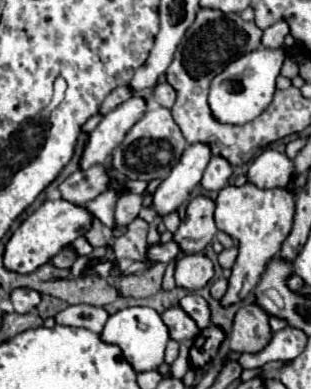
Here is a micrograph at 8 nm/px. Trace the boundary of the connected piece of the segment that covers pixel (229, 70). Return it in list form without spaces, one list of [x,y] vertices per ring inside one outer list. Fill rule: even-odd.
[[[258,48],[250,54],[244,54],[230,66],[226,66],[212,80],[212,86],[210,86],[208,102],[210,102],[214,116],[220,122],[226,122],[232,126],[240,126],[240,124],[254,120],[272,102],[272,96],[276,92],[276,78],[280,74],[284,58],[286,58],[286,50],[282,50],[282,48],[278,48],[278,50]]]

